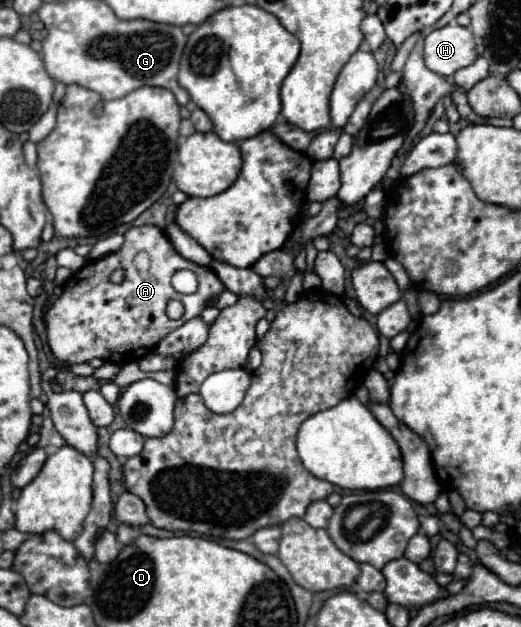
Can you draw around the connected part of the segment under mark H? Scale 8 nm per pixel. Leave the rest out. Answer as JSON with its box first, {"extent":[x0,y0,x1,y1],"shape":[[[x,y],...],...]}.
{"extent":[423,23,477,77],"shape":[[[449,23],[425,37],[423,57],[431,71],[449,77],[477,59],[475,37],[467,27]]]}

